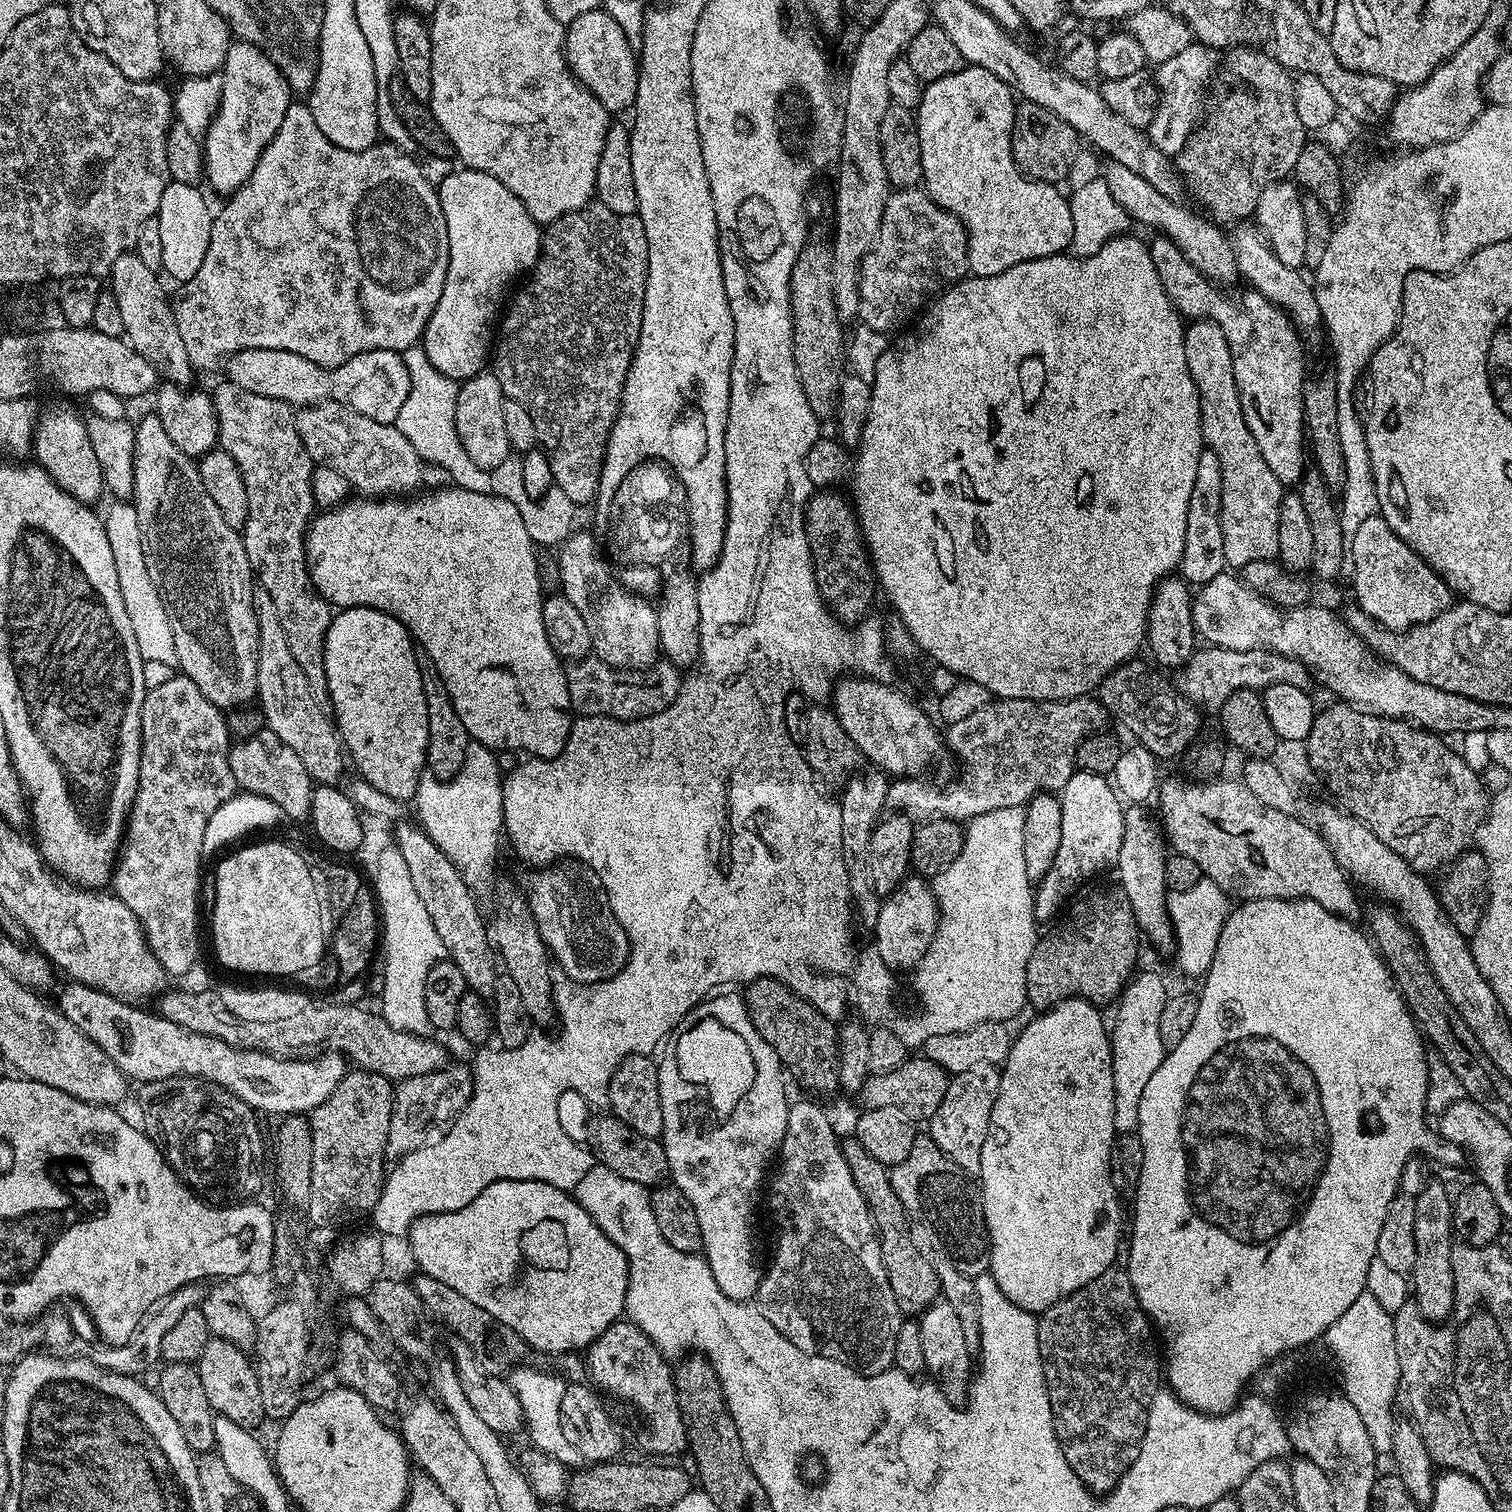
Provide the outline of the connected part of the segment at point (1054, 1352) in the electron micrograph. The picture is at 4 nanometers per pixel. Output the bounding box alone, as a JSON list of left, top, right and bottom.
[1034,1266,1162,1494]

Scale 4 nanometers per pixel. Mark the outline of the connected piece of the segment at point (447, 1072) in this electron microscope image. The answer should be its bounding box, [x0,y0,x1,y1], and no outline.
[387,1063,472,1161]

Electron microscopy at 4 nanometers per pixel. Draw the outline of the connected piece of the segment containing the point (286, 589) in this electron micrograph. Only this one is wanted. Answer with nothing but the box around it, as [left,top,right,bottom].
[210,382,334,705]

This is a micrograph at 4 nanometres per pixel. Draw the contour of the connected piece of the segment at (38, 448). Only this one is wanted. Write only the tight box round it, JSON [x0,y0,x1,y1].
[34,408,105,506]

